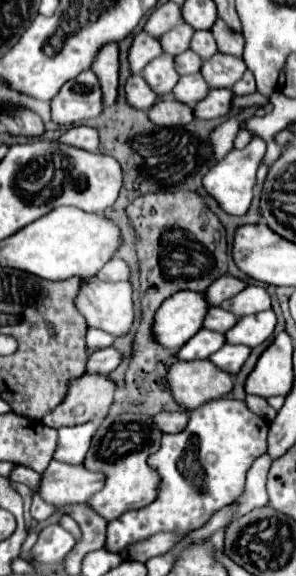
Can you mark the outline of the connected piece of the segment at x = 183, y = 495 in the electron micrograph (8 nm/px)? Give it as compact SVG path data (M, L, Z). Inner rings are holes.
M218 398L192 410L186 428L178 434L164 434L160 450L148 458L150 468L160 476L158 498L110 522L106 548L122 552L160 532L192 532L202 528L214 512L232 504L244 492L248 468L266 452L266 436L268 420L250 412L242 400Z

